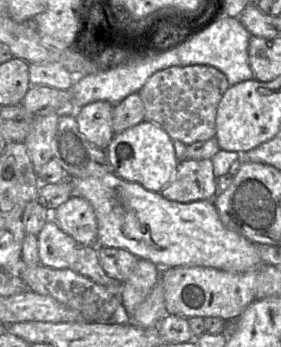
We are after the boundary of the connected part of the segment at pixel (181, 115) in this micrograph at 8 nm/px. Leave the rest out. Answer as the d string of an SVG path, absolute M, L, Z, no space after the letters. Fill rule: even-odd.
M171 66L154 73L138 93L145 108L145 120L160 126L172 140L190 145L216 136L217 108L229 87L225 74L215 67Z

